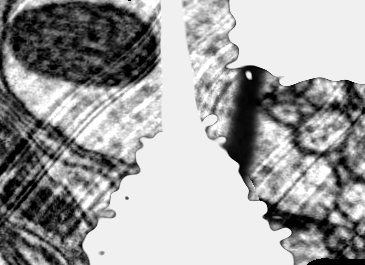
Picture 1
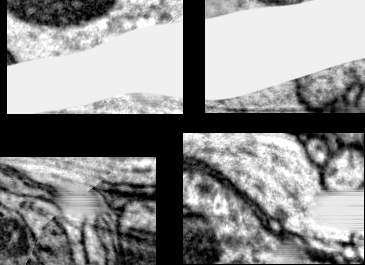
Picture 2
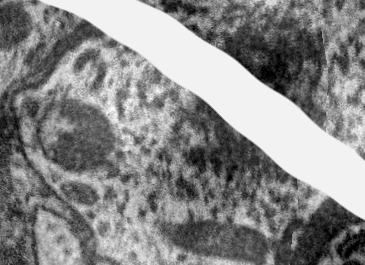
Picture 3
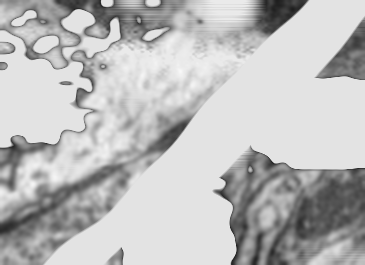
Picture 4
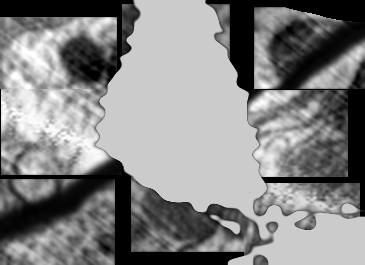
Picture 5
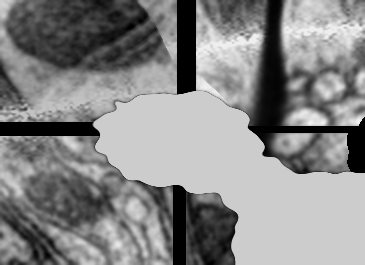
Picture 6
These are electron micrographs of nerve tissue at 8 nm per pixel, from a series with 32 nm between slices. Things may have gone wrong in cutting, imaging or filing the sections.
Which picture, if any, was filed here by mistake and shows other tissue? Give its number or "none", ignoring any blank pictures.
3

